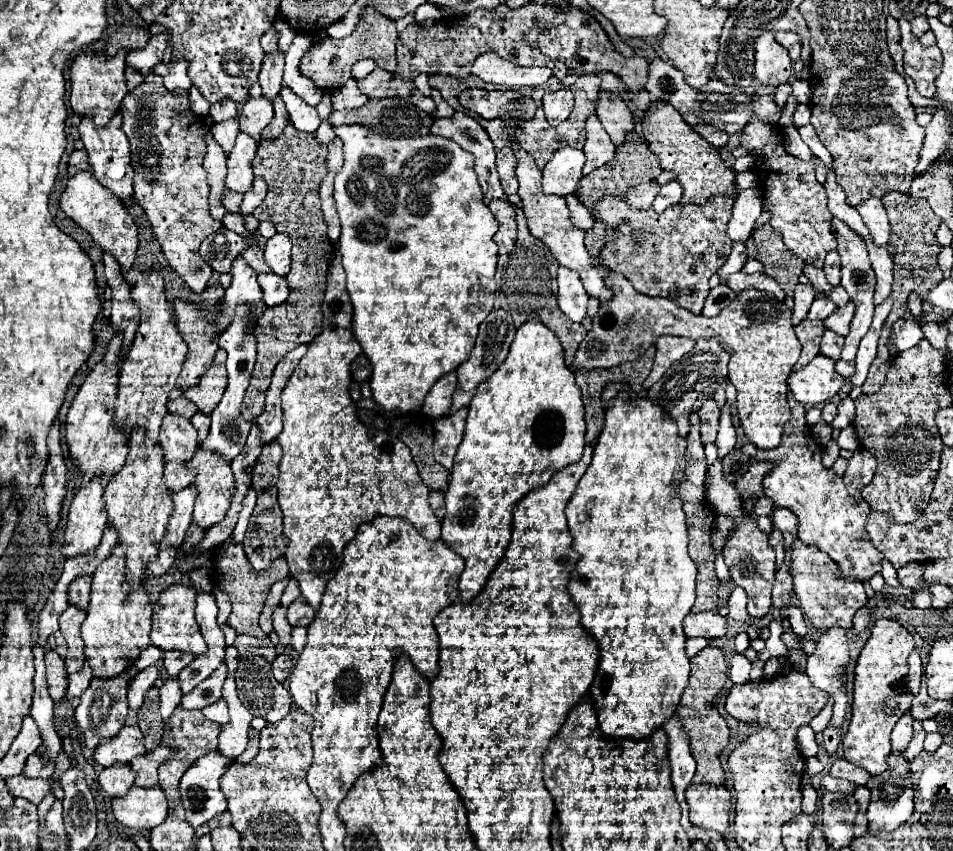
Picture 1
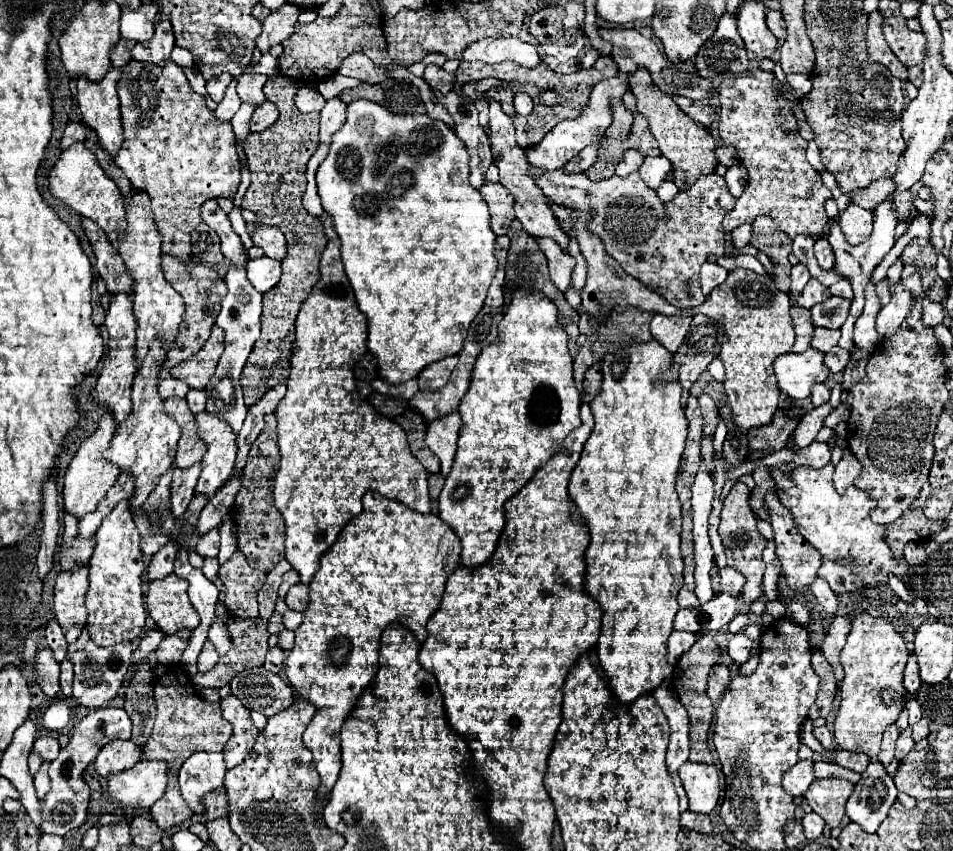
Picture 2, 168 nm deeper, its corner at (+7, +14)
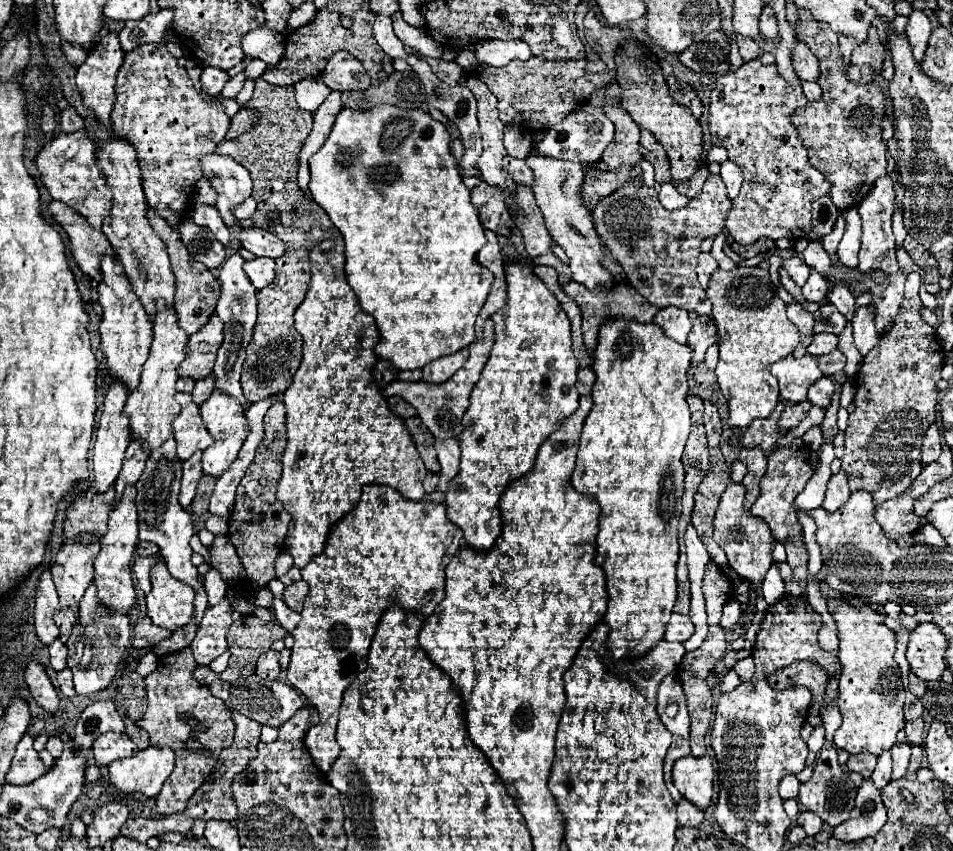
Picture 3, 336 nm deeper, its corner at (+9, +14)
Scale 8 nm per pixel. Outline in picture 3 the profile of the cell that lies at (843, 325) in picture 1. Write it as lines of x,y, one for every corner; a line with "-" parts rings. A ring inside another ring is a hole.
823,304
815,314
815,326
813,332
831,332
831,334
839,334
845,326
845,316
833,306
833,304

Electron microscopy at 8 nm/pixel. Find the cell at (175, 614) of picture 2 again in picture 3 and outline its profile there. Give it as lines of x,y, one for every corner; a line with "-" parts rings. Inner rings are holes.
163,560
151,568
153,590
147,594
147,616
153,624
175,632
195,618
191,586
173,578

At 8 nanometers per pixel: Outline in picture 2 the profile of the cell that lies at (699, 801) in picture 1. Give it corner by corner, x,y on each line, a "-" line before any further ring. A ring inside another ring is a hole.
685,762
679,770
681,784
689,798
689,810
709,814
719,802
719,774
713,764

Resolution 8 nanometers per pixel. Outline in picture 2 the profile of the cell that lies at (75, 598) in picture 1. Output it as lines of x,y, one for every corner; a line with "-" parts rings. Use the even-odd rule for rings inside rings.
65,512
65,532
63,532
63,544
59,552
61,570
69,570
75,564
87,564
93,554
95,538
81,538
77,524
79,518
73,518
73,514

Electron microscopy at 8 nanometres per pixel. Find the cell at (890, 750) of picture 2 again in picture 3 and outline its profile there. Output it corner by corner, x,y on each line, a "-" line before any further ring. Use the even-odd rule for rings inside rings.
885,750
877,756
877,766
871,774
871,780
879,790
883,790
891,782
891,752

